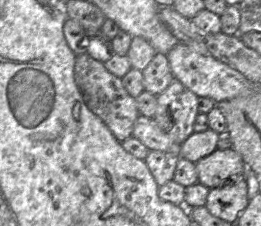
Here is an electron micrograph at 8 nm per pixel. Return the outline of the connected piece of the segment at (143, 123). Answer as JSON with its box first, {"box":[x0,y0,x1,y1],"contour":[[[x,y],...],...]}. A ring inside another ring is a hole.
{"box":[132,115,181,154],"contour":[[[140,115],[134,124],[132,135],[149,150],[180,154],[181,144],[173,141],[152,118]]]}

